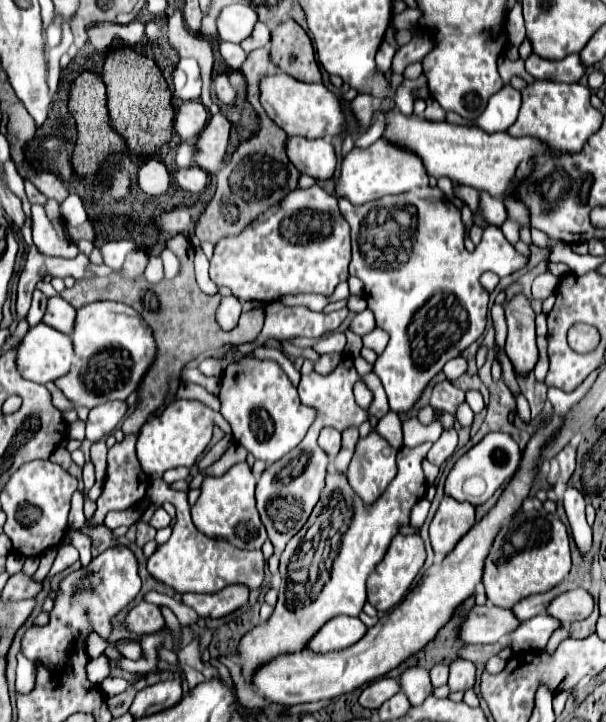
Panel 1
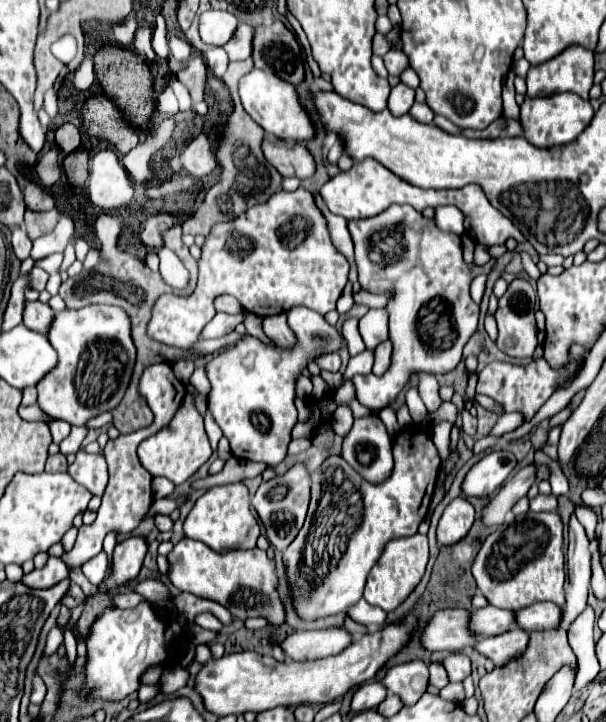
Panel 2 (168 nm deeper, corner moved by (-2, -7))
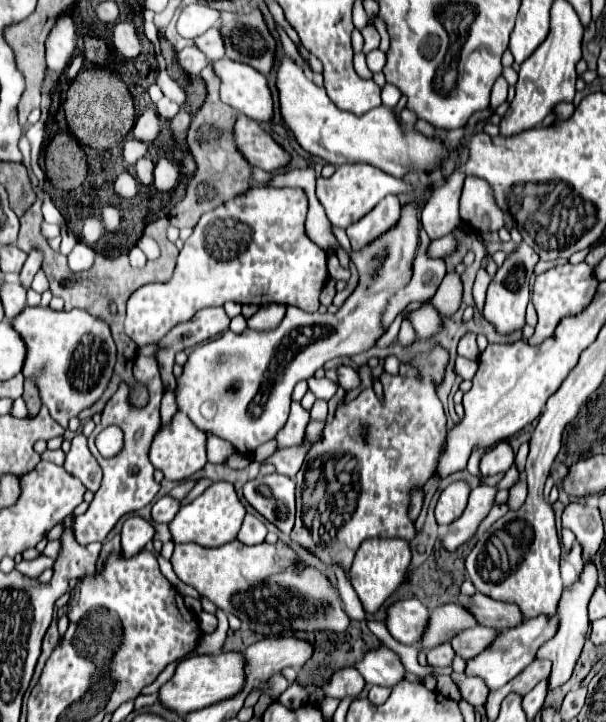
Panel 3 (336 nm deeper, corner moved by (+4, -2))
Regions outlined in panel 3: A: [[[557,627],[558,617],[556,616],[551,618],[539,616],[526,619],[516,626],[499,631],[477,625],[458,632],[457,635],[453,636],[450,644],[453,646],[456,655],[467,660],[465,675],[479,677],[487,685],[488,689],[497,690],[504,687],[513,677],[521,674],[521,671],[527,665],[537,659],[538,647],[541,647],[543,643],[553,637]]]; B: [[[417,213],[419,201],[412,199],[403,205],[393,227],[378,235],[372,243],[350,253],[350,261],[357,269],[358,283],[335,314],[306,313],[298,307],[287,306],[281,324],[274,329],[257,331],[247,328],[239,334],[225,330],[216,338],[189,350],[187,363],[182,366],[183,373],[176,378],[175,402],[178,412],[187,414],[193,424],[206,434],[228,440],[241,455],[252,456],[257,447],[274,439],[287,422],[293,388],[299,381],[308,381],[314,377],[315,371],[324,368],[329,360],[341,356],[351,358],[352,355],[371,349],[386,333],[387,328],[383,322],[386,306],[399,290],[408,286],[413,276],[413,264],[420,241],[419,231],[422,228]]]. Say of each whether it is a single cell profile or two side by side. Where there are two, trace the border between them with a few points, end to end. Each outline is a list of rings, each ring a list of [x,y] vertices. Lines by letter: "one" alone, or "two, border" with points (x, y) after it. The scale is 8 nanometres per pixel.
A: two, border (498, 631), (481, 652), (467, 660)
B: one

